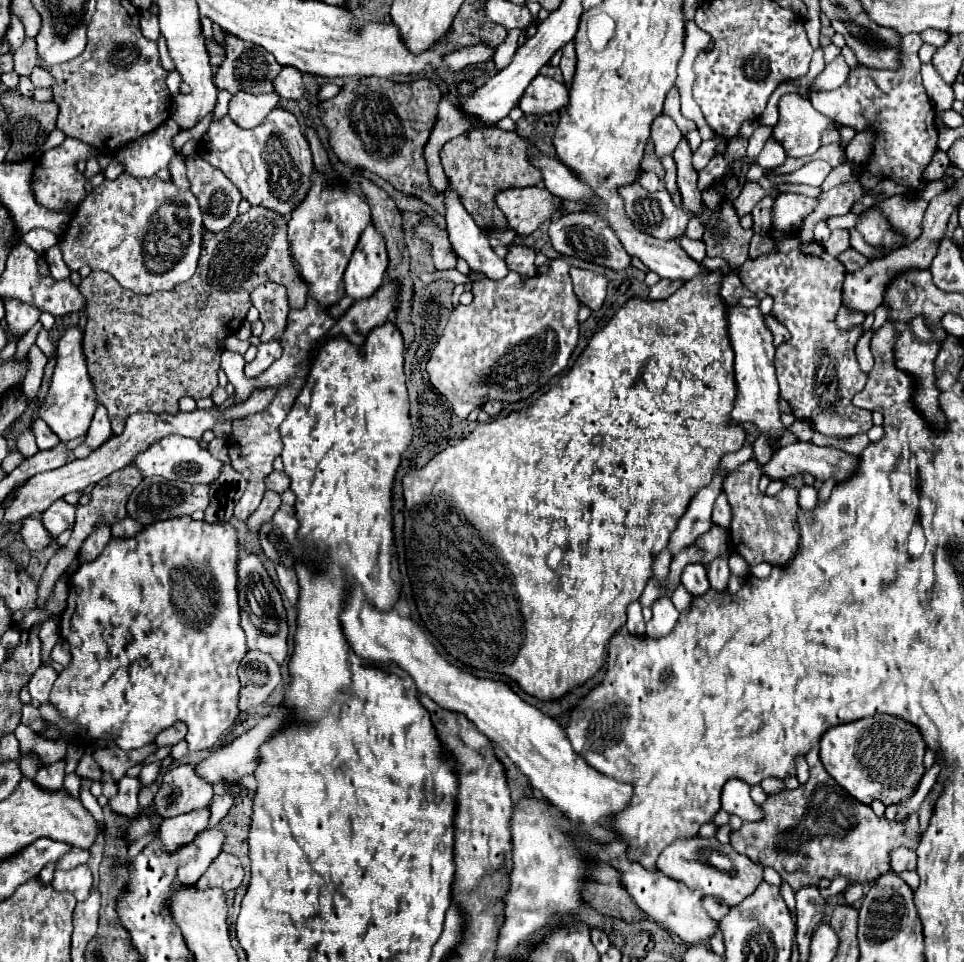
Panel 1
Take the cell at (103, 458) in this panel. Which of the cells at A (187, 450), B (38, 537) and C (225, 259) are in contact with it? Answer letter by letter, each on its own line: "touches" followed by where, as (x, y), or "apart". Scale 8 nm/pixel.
A: touches (164, 437)
B: touches (30, 515)
C: touches (143, 411)

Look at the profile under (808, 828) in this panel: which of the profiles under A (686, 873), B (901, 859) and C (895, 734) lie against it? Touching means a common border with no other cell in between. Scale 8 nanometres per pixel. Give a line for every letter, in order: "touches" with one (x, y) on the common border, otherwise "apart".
A: touches (746, 855)
B: touches (897, 847)
C: touches (836, 781)

